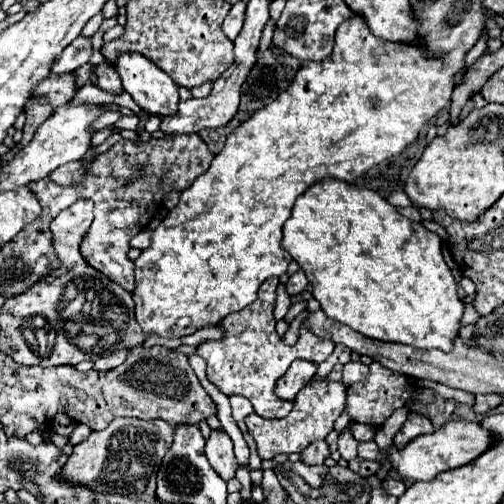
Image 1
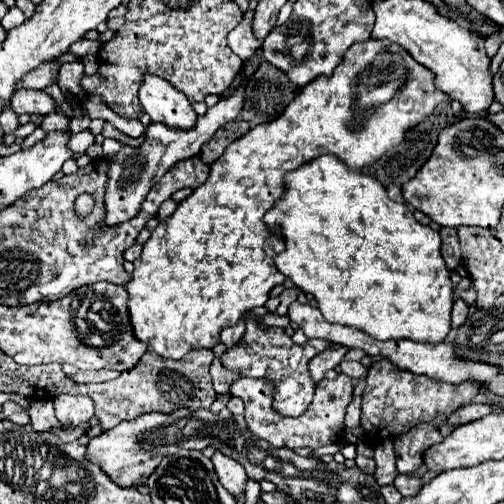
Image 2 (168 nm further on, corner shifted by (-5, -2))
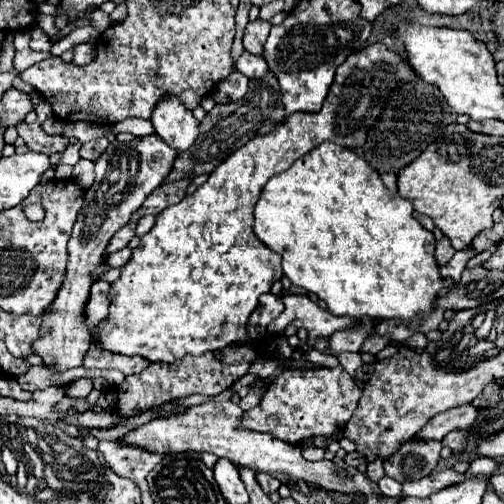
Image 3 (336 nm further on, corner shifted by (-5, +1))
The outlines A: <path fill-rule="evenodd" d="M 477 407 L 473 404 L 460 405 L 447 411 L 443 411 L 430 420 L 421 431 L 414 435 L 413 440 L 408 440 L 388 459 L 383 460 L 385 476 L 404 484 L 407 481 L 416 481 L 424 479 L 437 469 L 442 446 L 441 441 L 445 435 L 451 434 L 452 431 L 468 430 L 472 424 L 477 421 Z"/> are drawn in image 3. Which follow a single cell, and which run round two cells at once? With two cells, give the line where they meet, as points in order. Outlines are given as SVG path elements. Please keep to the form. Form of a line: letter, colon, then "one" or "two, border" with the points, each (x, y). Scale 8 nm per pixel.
A: two, border (413, 439), (438, 440), (440, 442)

